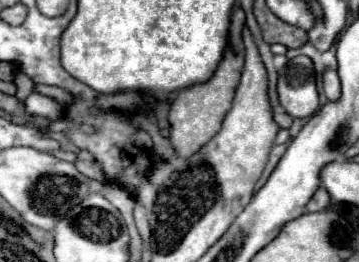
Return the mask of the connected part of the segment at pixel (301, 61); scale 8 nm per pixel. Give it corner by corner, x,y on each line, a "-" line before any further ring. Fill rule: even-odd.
299,55
279,71
279,101
291,117
311,117
319,107
315,71
309,57

